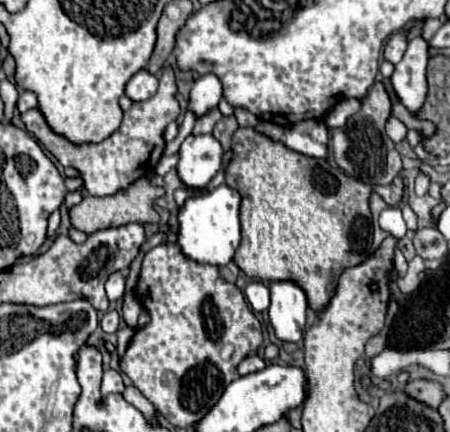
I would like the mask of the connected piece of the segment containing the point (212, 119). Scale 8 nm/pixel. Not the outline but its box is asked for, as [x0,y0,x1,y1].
[192,108,222,134]

